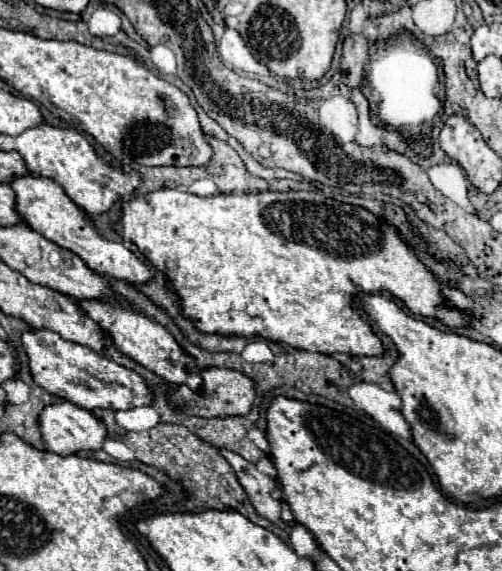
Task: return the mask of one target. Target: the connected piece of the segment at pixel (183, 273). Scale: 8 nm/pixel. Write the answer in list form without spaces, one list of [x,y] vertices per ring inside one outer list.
[[[160,189],[142,199],[122,203],[122,219],[116,229],[126,241],[132,241],[154,267],[168,275],[174,291],[182,299],[184,315],[190,317],[202,333],[260,335],[304,351],[380,357],[386,353],[384,343],[356,311],[354,299],[358,295],[388,291],[414,315],[440,321],[448,329],[468,327],[474,319],[470,311],[446,305],[442,289],[452,287],[452,283],[444,283],[436,277],[390,221],[364,207],[340,203],[314,191],[198,197],[182,189]]]

